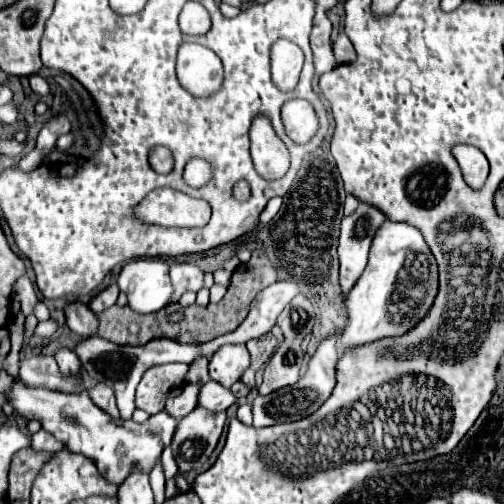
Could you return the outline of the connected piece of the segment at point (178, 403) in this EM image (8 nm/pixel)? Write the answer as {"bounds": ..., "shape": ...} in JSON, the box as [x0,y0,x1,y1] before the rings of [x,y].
{"bounds":[166,383,202,419],"shape":[[[188,383],[186,389],[182,389],[182,393],[178,397],[174,397],[174,401],[170,401],[170,405],[166,405],[166,411],[174,419],[182,419],[184,415],[188,415],[198,405],[200,387],[202,387],[202,383]]]}

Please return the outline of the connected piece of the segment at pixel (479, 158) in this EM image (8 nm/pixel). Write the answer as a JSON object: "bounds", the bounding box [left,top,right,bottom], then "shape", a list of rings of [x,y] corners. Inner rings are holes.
{"bounds":[454,145,490,191],"shape":[[[458,145],[458,147],[454,147],[454,157],[460,163],[460,169],[464,173],[464,181],[476,191],[482,189],[482,185],[488,177],[488,171],[490,171],[486,155],[478,147]]]}

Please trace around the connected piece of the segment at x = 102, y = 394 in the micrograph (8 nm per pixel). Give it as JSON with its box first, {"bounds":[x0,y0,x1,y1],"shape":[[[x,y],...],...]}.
{"bounds":[88,383,120,421],"shape":[[[98,383],[98,385],[96,385],[94,389],[90,389],[88,393],[90,393],[90,399],[92,399],[100,409],[104,409],[114,421],[120,419],[120,415],[118,415],[118,407],[116,407],[116,401],[114,401],[114,391],[112,391],[108,385]]]}

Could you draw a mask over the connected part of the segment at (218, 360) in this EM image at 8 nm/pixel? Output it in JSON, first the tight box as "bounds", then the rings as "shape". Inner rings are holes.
{"bounds":[210,345,248,387],"shape":[[[222,345],[210,359],[210,379],[230,387],[248,369],[248,363],[246,345]]]}

